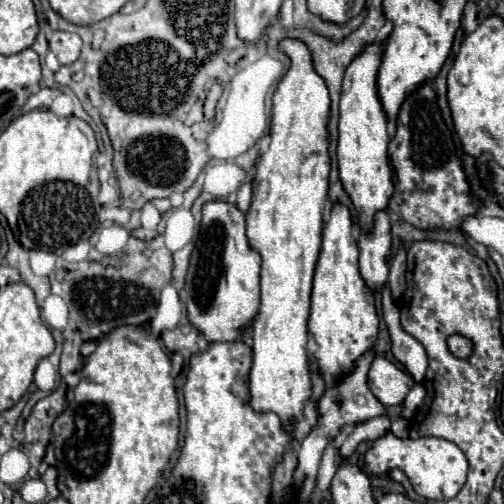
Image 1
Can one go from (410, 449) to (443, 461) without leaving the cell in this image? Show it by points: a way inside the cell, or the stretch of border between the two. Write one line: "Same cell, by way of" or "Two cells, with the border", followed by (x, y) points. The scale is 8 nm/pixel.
Same cell, by way of (427, 455)

